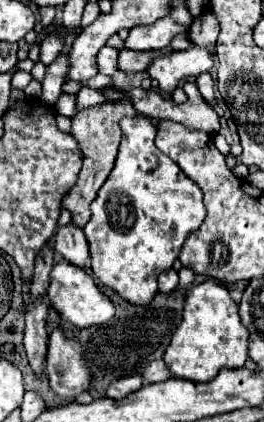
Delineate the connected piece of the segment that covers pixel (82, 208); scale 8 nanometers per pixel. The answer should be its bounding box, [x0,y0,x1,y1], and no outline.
[63,96,137,228]

